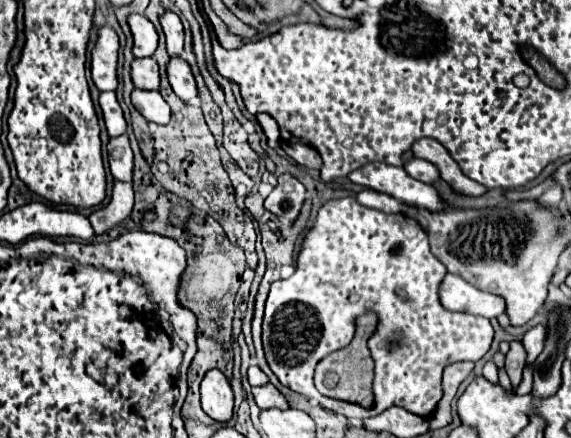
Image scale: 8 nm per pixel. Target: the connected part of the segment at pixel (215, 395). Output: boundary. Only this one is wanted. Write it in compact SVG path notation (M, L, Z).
M210 369L202 383L202 409L216 421L228 421L232 417L234 407L234 395L228 383L228 377L220 369Z

